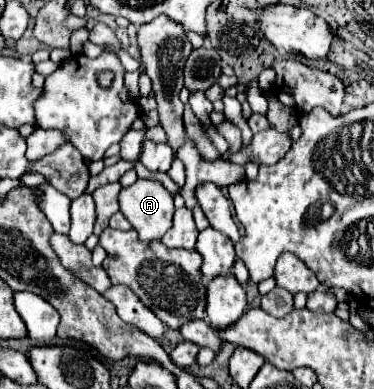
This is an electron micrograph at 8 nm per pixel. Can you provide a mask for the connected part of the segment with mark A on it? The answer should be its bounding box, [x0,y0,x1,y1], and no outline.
[119,179,173,241]

